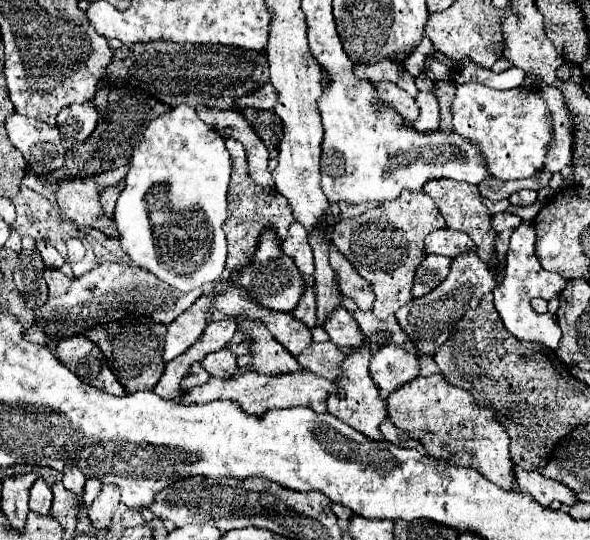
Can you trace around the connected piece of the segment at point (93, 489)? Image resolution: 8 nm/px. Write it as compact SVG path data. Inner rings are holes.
M87 479L85 483L85 493L83 493L83 503L89 507L93 503L93 499L99 495L99 487L101 483L97 479Z

